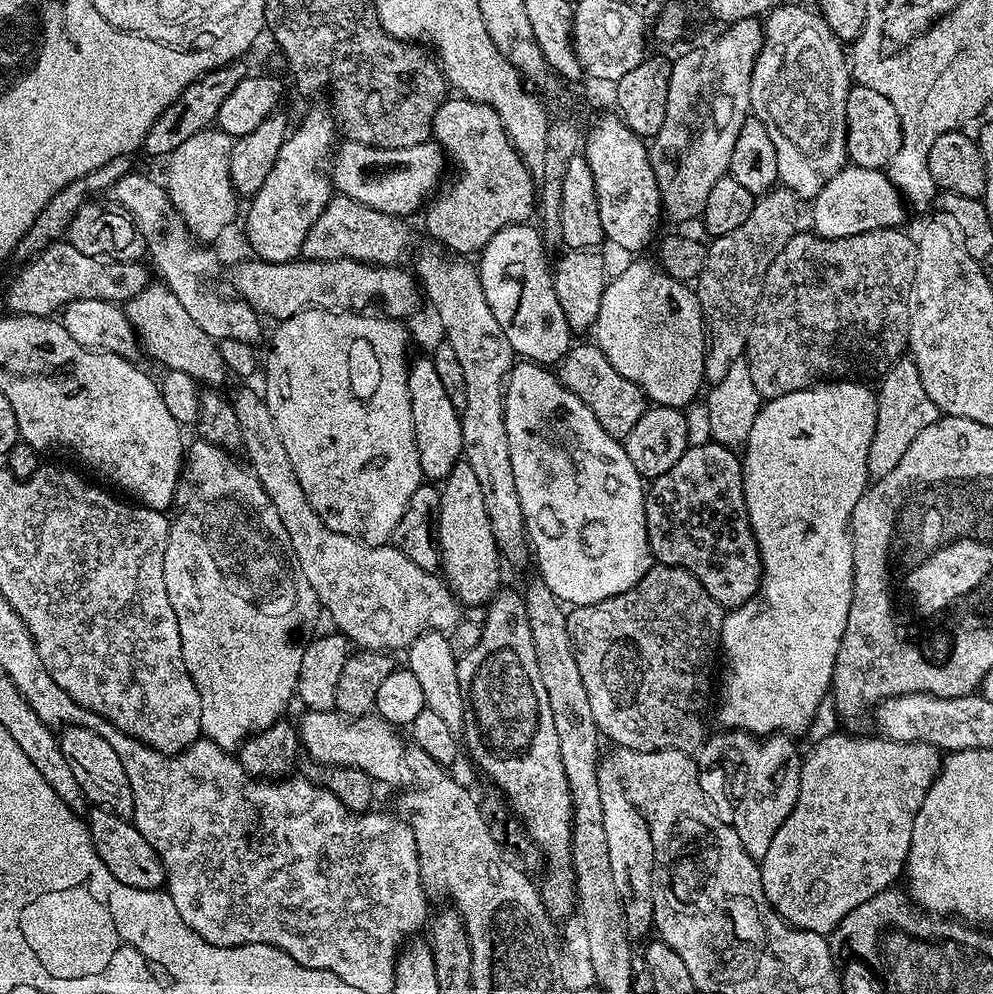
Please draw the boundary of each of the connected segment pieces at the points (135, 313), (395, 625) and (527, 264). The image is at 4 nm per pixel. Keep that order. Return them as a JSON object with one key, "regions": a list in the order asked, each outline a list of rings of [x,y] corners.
{"regions":[[[[163,282],[149,283],[148,287],[144,288],[134,299],[127,301],[126,311],[128,321],[135,328],[143,351],[145,348],[154,359],[165,364],[163,366],[165,369],[190,374],[190,378],[194,378],[204,386],[220,386],[224,379],[229,379],[230,373],[224,364],[219,343],[211,340],[206,334],[206,330],[202,330],[202,326],[198,326],[198,322],[194,322],[194,318],[190,318],[189,312],[182,307],[182,302],[178,302],[178,298],[174,298],[174,294],[168,289],[167,284]]],[[[244,388],[237,396],[231,397],[234,414],[238,414],[238,426],[242,429],[243,453],[248,456],[247,467],[262,482],[262,490],[266,490],[266,498],[274,502],[274,510],[278,510],[278,518],[282,518],[282,526],[286,526],[286,534],[290,534],[290,546],[294,546],[294,554],[298,558],[298,566],[302,566],[302,574],[306,574],[306,582],[314,586],[314,594],[320,600],[321,609],[333,620],[335,627],[357,649],[396,654],[396,651],[408,649],[423,632],[442,632],[448,634],[462,620],[462,605],[456,599],[452,589],[436,572],[422,570],[422,566],[414,566],[406,554],[402,554],[391,543],[364,544],[353,536],[338,534],[318,518],[314,506],[306,498],[306,490],[302,490],[302,482],[298,482],[298,474],[294,474],[294,466],[290,463],[290,454],[286,454],[286,445],[282,443],[282,434],[278,434],[278,426],[274,426],[274,414],[266,406],[263,395],[252,388]]],[[[525,222],[511,224],[498,230],[498,234],[494,234],[494,238],[490,238],[490,242],[486,242],[486,246],[479,253],[478,271],[482,290],[486,294],[486,303],[498,321],[498,326],[502,326],[502,334],[506,334],[506,342],[510,342],[513,353],[533,364],[556,366],[572,347],[574,333],[566,322],[566,314],[562,314],[562,306],[558,306],[558,294],[554,290],[554,272],[550,267],[550,260],[548,264],[549,249],[544,246],[541,229],[531,228],[532,226],[531,223]]]]}

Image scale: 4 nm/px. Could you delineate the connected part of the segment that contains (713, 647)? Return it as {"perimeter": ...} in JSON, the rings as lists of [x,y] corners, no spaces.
{"perimeter":[[[653,563],[652,569],[630,586],[622,594],[614,594],[614,598],[606,598],[602,602],[593,604],[575,605],[567,613],[568,633],[570,642],[576,650],[576,661],[578,662],[578,674],[582,674],[582,686],[586,686],[586,698],[590,698],[590,714],[594,714],[594,722],[601,737],[608,736],[619,749],[630,749],[638,753],[652,753],[654,750],[676,749],[679,752],[695,753],[706,739],[704,732],[704,715],[708,712],[708,695],[712,692],[712,667],[718,664],[718,649],[721,647],[720,635],[724,625],[725,609],[720,607],[710,594],[706,594],[706,586],[698,582],[690,570],[670,566],[669,564]]]}

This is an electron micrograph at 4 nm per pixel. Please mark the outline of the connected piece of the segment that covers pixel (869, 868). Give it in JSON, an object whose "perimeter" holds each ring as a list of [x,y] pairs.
{"perimeter":[[[836,732],[833,736],[824,736],[812,748],[812,753],[803,757],[800,765],[800,785],[798,786],[798,802],[794,802],[794,810],[778,826],[778,834],[774,834],[774,839],[770,841],[770,850],[758,861],[760,865],[760,877],[762,878],[762,890],[766,890],[766,898],[772,904],[772,909],[779,916],[787,920],[793,928],[801,928],[807,932],[818,932],[821,934],[835,933],[836,928],[862,902],[874,898],[882,890],[893,887],[896,880],[905,875],[908,855],[910,854],[910,842],[914,834],[914,818],[930,790],[930,786],[936,780],[942,767],[941,749],[927,744],[926,742],[894,742],[872,736],[843,736]]]}

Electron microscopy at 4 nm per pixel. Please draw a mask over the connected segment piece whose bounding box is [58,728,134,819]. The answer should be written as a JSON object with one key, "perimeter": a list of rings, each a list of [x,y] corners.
{"perimeter":[[[65,728],[58,737],[61,750],[87,801],[95,807],[111,811],[114,815],[131,819],[134,808],[133,791],[126,770],[123,769],[118,754],[111,749],[110,742],[94,734],[94,730],[85,728]]]}

